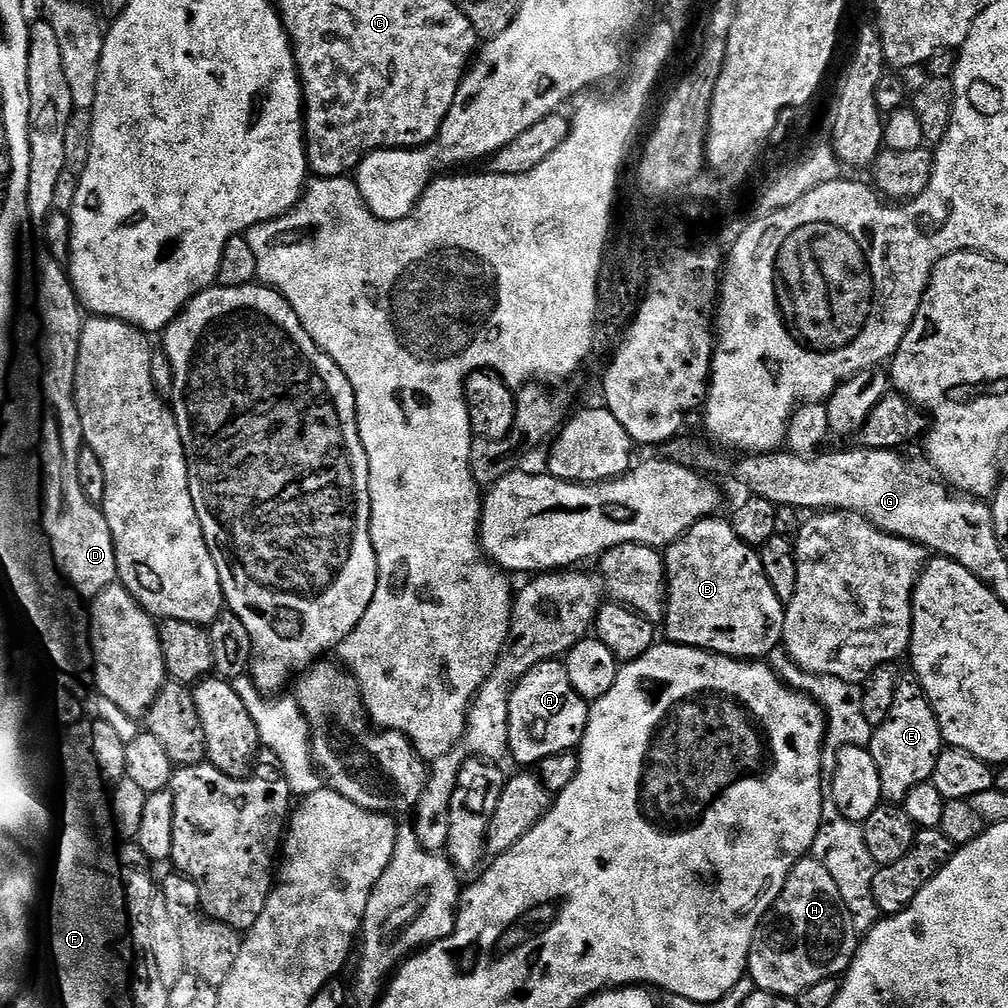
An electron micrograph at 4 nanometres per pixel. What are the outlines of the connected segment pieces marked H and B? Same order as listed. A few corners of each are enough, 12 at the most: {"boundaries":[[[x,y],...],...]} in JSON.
{"boundaries":[[[805,858],[756,928],[747,975],[795,998],[843,977],[858,933]],[[713,514],[667,545],[671,643],[756,662],[786,604]]]}

